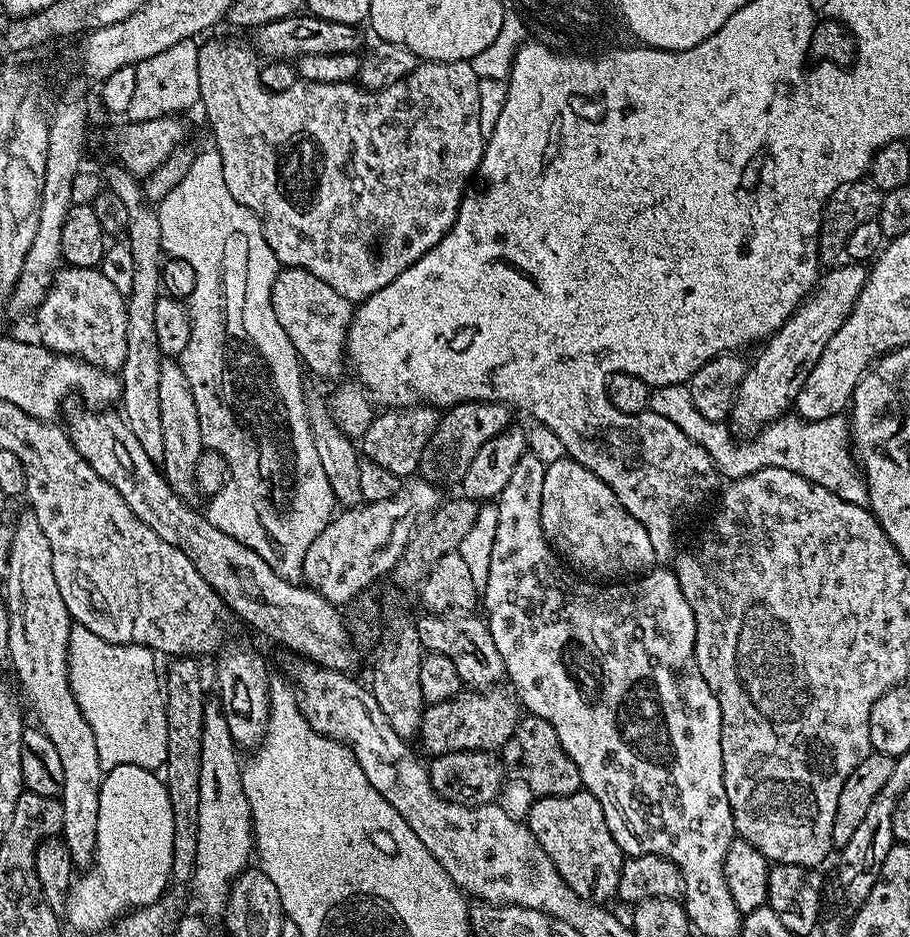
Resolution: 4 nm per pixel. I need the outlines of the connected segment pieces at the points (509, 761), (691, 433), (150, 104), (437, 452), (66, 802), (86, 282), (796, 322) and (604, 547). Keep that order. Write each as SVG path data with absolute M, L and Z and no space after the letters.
M531 714L521 715L514 734L510 734L510 738L504 743L502 767L511 779L513 776L514 779L521 780L536 798L569 796L581 791L582 788L578 766L574 766L570 754L562 750L562 742L558 742L558 734L554 734L554 726Z
M685 383L653 389L649 395L649 411L673 422L696 445L706 449L723 479L726 477L726 480L734 481L756 473L760 469L769 468L768 452L764 452L764 444L760 444L759 436L756 434L745 437L745 441L738 440L732 435L733 429L725 421L704 418L694 406L693 396Z
M183 40L154 58L146 58L135 65L136 81L134 82L134 99L126 113L129 121L153 120L163 116L184 114L193 103L199 101L197 45L192 40Z
M485 400L462 402L447 409L440 416L440 421L430 438L430 442L426 442L426 450L422 450L419 475L429 484L437 486L459 485L467 468L470 467L470 462L474 462L474 454L478 454L478 450L482 450L482 446L490 438L494 438L499 432L506 431L513 423L511 415L513 416L513 413L508 405L486 402Z
M24 510L20 521L14 524L8 571L3 580L3 603L10 622L8 660L40 719L39 727L54 742L54 750L58 750L62 762L62 790L58 797L62 802L62 835L76 865L88 866L93 863L96 850L98 794L105 769L98 762L98 744L94 742L90 722L86 722L68 681L68 643L74 621L66 610L66 602L62 602L58 582L54 582L50 541L30 510Z
M64 266L53 275L52 284L48 288L48 292L44 295L44 301L40 303L39 308L35 309L36 328L40 331L38 336L39 343L49 348L52 352L60 352L63 356L74 356L78 360L85 360L86 363L94 365L95 368L103 368L105 370L120 370L124 366L124 355L126 354L126 318L128 317L128 302L125 293L118 290L118 286L114 286L114 282L110 282L110 278L106 278L106 274L102 274L99 268L74 268Z
M844 262L829 267L825 272L828 273L817 279L815 288L804 297L804 303L796 309L796 313L768 337L761 347L765 348L761 350L760 357L747 365L730 417L731 423L744 431L741 433L756 434L789 411L797 394L804 389L806 378L810 378L810 370L814 370L818 358L822 358L826 342L842 330L842 322L846 322L862 286L868 281L869 269L860 262Z
M565 458L545 467L540 521L548 543L581 577L632 578L657 563L646 526L618 502L602 478L574 459Z

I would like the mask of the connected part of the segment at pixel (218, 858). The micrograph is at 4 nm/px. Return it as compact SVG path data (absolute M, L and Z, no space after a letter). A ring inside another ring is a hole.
M208 702L204 706L204 717L202 718L202 774L198 778L198 858L196 859L196 867L193 873L192 879L192 900L196 903L195 911L199 913L201 917L207 918L207 916L216 916L216 918L223 917L224 907L228 901L228 892L232 888L232 884L237 878L246 871L249 867L250 861L254 856L254 837L252 835L252 811L248 805L248 799L244 793L244 787L242 786L242 774L240 769L242 767L241 761L236 761L236 752L238 752L238 745L232 741L232 735L228 729L228 723L224 717L224 710L220 707L219 703Z

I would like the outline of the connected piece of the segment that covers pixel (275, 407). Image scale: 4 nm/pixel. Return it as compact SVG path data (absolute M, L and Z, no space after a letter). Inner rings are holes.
M214 150L199 153L195 157L189 168L189 173L182 179L181 184L175 186L174 190L170 191L170 194L166 194L164 200L158 204L156 217L158 218L161 249L170 254L171 258L182 258L186 262L190 262L190 266L194 266L194 274L196 275L194 294L188 297L186 301L188 316L192 320L192 329L188 335L186 350L180 352L178 363L181 370L186 374L188 385L194 394L194 406L198 406L198 422L202 426L202 438L205 445L220 453L223 457L223 463L226 465L226 475L223 477L221 489L207 501L209 504L208 508L206 507L206 515L209 522L218 526L218 530L242 538L247 548L259 552L265 560L272 562L275 561L275 556L281 556L284 561L278 564L279 571L284 574L292 574L288 572L294 571L295 568L297 571L298 566L303 565L306 550L310 550L310 544L314 542L314 538L318 538L318 534L322 534L322 530L326 530L326 526L334 518L338 501L335 494L330 490L330 478L326 478L326 470L322 470L322 461L318 459L318 450L314 446L314 436L308 425L309 405L304 404L304 380L300 377L302 361L296 355L290 338L286 338L286 330L282 330L278 318L274 315L272 287L282 265L276 259L274 250L270 250L270 246L262 234L260 219L246 206L236 202L226 188L222 174L222 158Z

